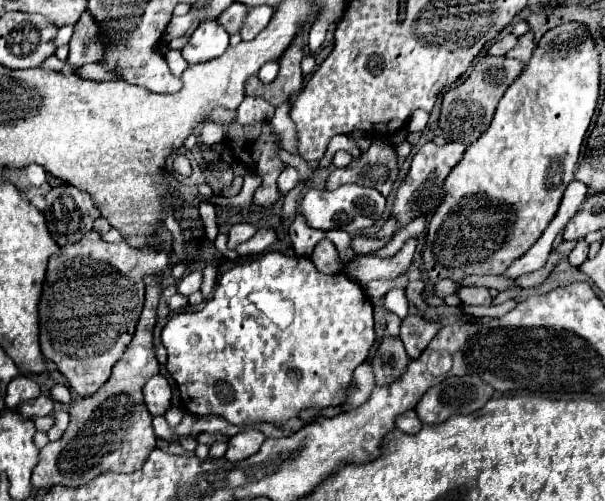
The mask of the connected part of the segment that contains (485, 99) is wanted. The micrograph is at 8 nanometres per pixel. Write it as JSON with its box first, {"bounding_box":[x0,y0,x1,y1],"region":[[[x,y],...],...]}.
{"bounding_box":[438,56,522,144],"region":[[[484,56],[480,62],[472,68],[470,76],[458,84],[456,88],[450,88],[444,98],[442,98],[442,110],[440,110],[440,120],[438,126],[446,134],[448,142],[462,142],[462,144],[472,144],[476,138],[484,134],[488,128],[494,110],[498,106],[498,100],[510,86],[510,82],[522,72],[522,62],[506,58],[506,56]]]}

